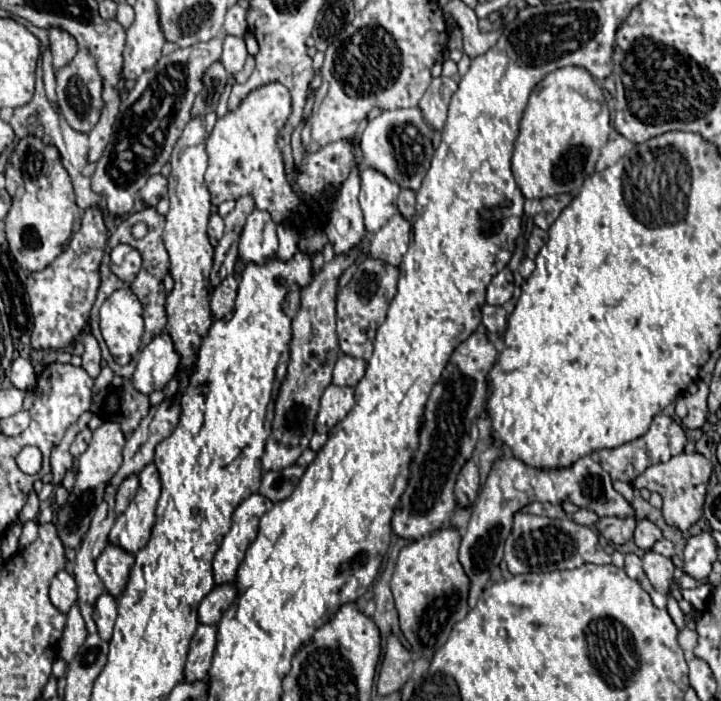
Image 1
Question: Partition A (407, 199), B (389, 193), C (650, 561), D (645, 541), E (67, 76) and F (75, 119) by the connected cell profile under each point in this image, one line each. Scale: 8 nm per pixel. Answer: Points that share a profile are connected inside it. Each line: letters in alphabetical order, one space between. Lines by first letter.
A
B
C
D
E F

